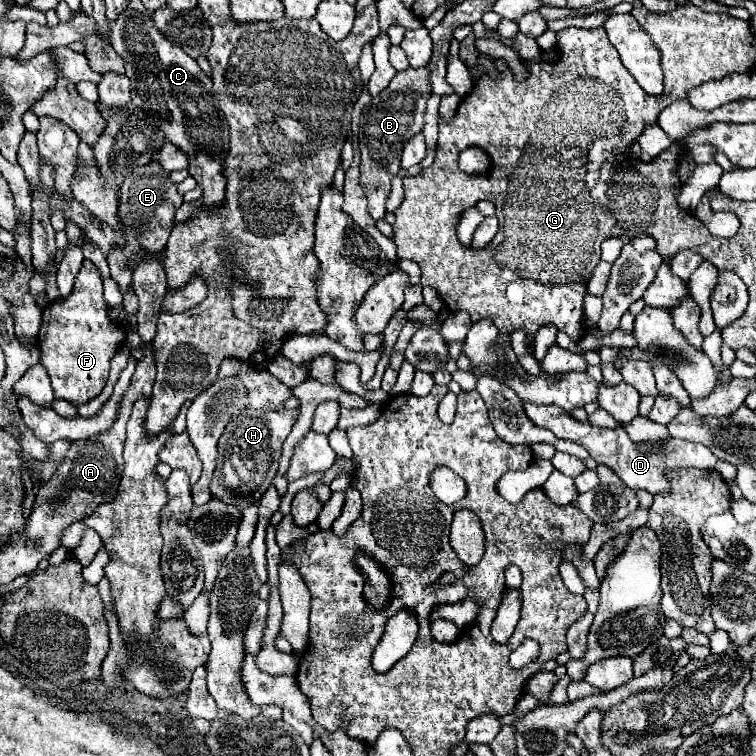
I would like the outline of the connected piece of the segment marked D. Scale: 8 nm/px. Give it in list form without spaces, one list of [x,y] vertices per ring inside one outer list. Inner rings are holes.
[[[524,404],[524,408],[526,408],[526,416],[536,426],[552,430],[556,438],[570,440],[584,446],[598,464],[608,464],[608,468],[612,468],[622,478],[622,482],[632,490],[646,490],[650,494],[656,494],[668,488],[668,478],[662,472],[664,468],[688,468],[688,466],[714,468],[716,466],[716,456],[712,456],[712,452],[700,444],[692,444],[692,442],[676,440],[676,438],[670,438],[664,444],[634,444],[622,426],[614,430],[598,428],[598,426],[592,426],[590,422],[578,422],[568,412],[554,406]]]

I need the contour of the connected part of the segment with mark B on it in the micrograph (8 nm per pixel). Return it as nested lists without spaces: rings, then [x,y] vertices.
[[[406,68],[398,72],[388,88],[380,92],[376,98],[370,100],[368,106],[364,106],[360,116],[360,186],[368,198],[368,212],[377,221],[383,219],[387,213],[386,200],[390,192],[390,182],[400,170],[400,148],[422,130],[424,126],[424,110],[426,102],[432,96],[432,84],[428,78],[428,68]]]

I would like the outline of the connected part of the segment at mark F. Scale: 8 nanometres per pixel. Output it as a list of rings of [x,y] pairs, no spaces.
[[[90,260],[82,262],[70,296],[52,302],[42,314],[38,346],[42,364],[50,374],[54,396],[72,404],[84,404],[98,396],[106,384],[110,360],[124,344],[126,330],[108,318],[108,304],[102,294],[102,278]]]

